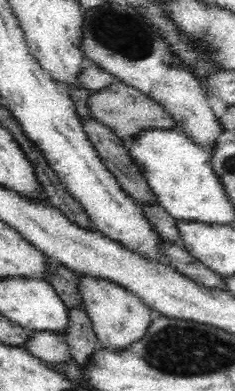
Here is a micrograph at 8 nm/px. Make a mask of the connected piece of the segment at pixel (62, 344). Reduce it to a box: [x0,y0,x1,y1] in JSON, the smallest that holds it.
[25,331,71,365]

